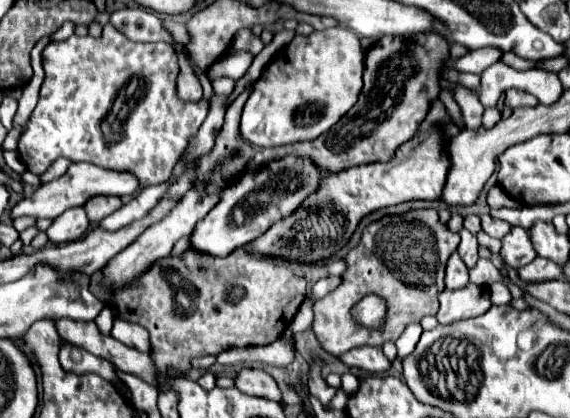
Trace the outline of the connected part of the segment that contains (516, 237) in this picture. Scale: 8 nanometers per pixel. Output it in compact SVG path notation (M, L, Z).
M513 227L511 233L503 237L501 257L511 267L527 265L537 257L537 253L535 253L535 249L533 249L533 245L529 241L529 233L523 227Z

